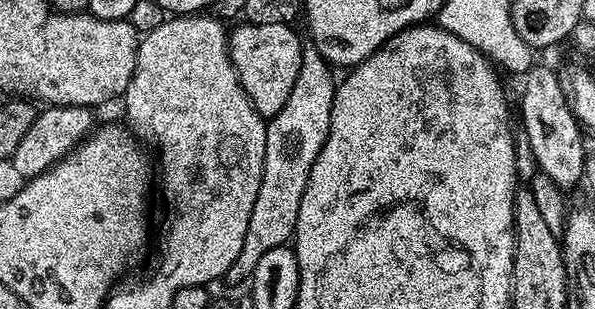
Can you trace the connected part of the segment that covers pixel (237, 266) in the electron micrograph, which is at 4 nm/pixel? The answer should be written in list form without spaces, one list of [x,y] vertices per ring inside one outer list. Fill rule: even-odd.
[[[309,35],[303,36],[301,40],[301,63],[300,70],[296,75],[296,82],[292,85],[288,100],[285,101],[283,109],[280,109],[280,113],[267,120],[264,171],[261,173],[260,190],[252,207],[252,216],[247,236],[244,237],[244,246],[238,258],[232,263],[228,273],[224,276],[224,283],[227,283],[230,287],[238,287],[242,282],[245,284],[256,269],[258,260],[266,254],[268,249],[285,245],[293,238],[300,201],[303,199],[304,189],[307,188],[307,179],[311,175],[312,165],[315,164],[316,157],[319,156],[325,141],[327,141],[328,130],[331,129],[332,101],[335,100],[335,89],[338,84],[336,77],[334,79],[332,75],[334,73],[333,68],[316,49],[316,45]],[[292,147],[294,147],[292,153],[286,153],[287,149]]]

